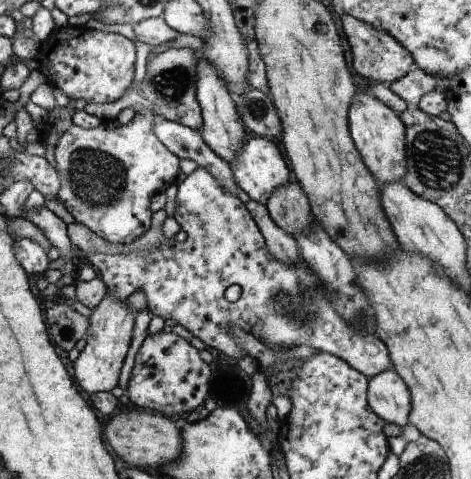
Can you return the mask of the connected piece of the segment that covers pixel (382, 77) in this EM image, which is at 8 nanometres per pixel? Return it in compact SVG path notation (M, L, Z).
M342 15L341 21L346 40L351 46L353 67L364 78L379 83L394 82L417 68L412 54L388 31L373 27L371 23L361 21L352 15Z

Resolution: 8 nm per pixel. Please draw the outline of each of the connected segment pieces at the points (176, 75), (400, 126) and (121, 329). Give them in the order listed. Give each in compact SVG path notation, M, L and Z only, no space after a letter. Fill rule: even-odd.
M189 47L167 49L156 57L150 56L145 77L132 92L113 103L89 102L85 106L86 112L104 122L117 118L122 109L132 107L138 112L140 108L146 108L152 109L156 115L162 115L169 121L178 121L191 129L203 128L202 107L198 99L199 62L200 56Z
M366 92L355 94L350 108L350 131L364 162L380 181L380 186L394 181L402 182L408 170L407 127L387 104Z
M106 292L100 304L92 309L92 314L89 316L89 327L85 334L86 345L74 362L74 378L88 396L111 391L118 385L120 368L124 364L128 346L130 346L132 328L134 328L134 314L128 310L126 301L121 301Z

